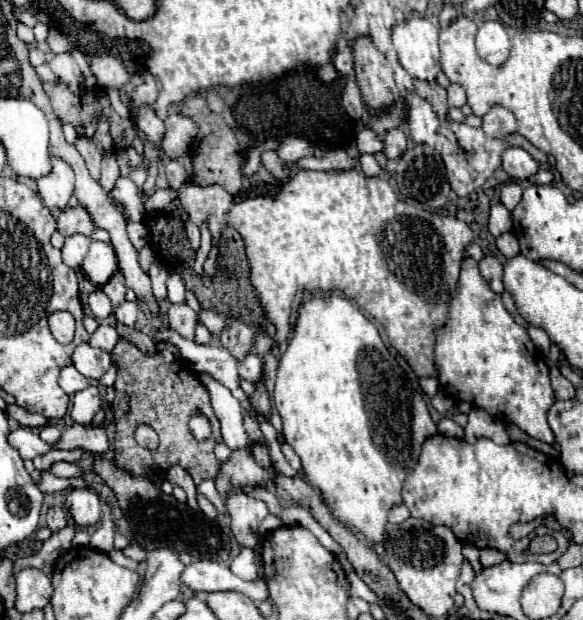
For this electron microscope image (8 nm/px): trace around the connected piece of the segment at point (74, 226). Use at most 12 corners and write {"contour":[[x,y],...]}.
{"contour":[[67,206],[57,218],[63,236],[95,232],[83,206]]}

